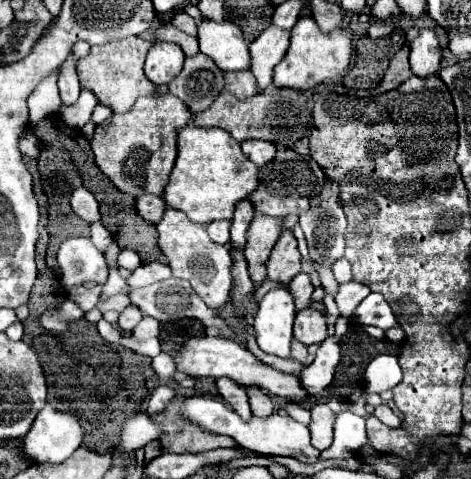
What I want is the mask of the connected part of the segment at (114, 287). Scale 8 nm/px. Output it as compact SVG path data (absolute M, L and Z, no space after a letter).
M111 269L111 273L109 273L109 279L107 279L107 283L103 285L103 289L109 289L109 293L113 295L113 293L119 293L123 287L125 287L125 281L123 281L123 277L121 277L117 271L113 271L113 269Z

